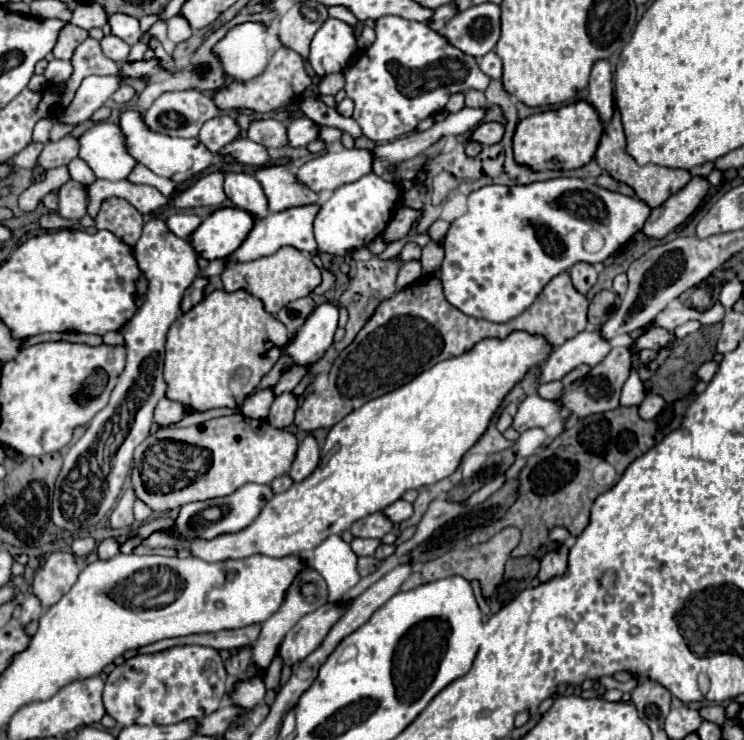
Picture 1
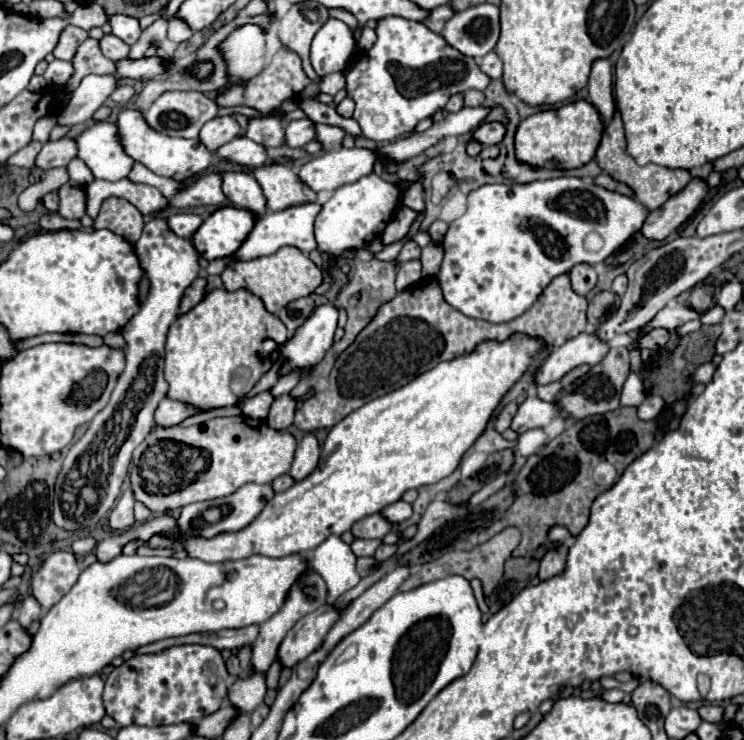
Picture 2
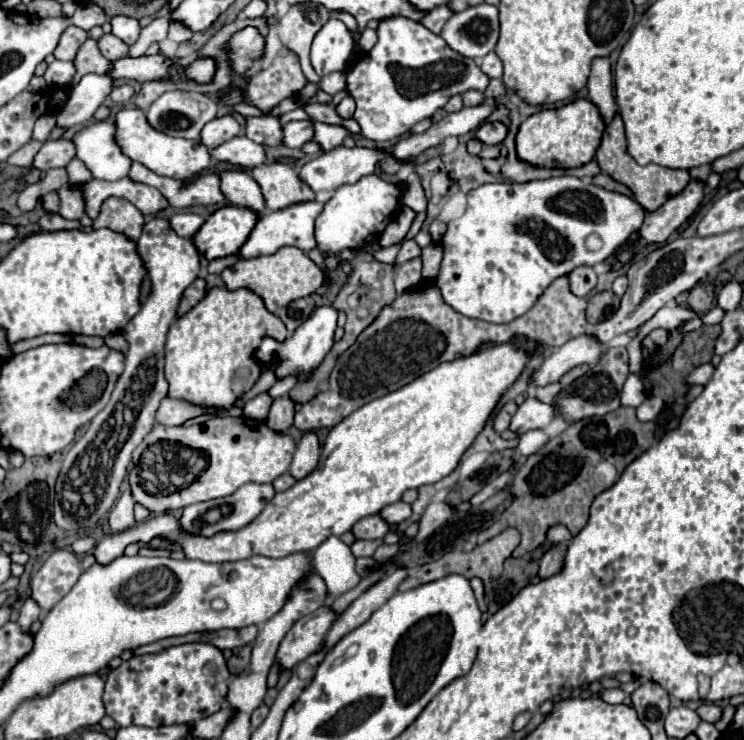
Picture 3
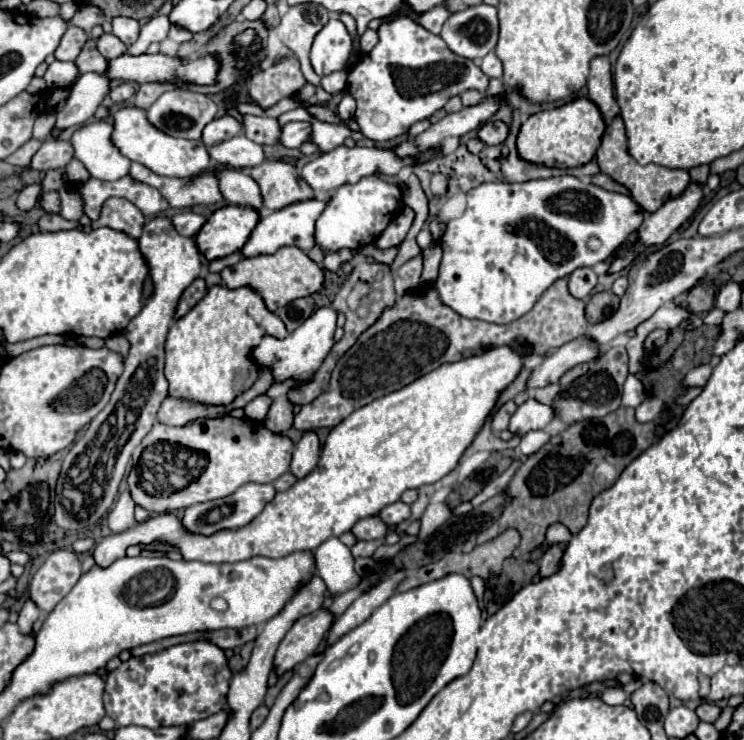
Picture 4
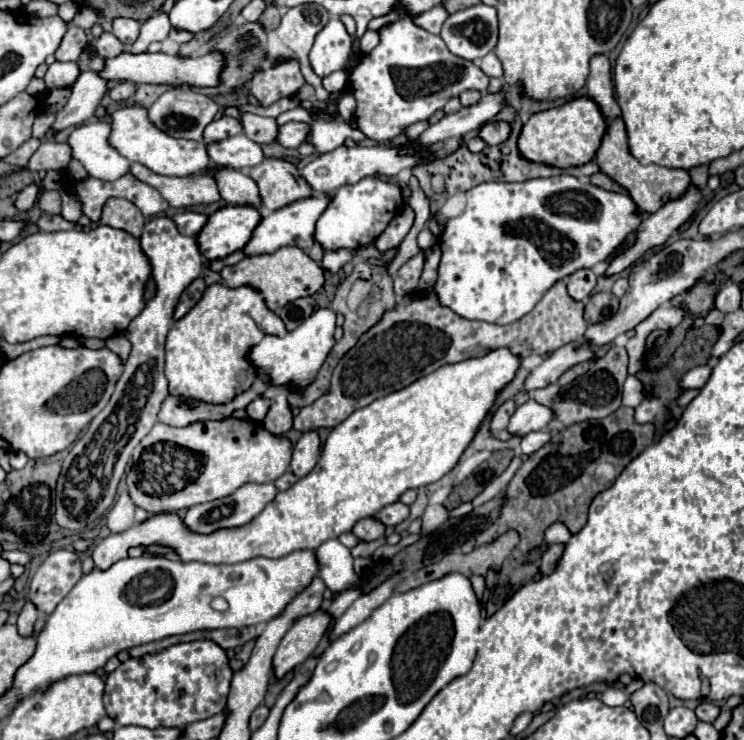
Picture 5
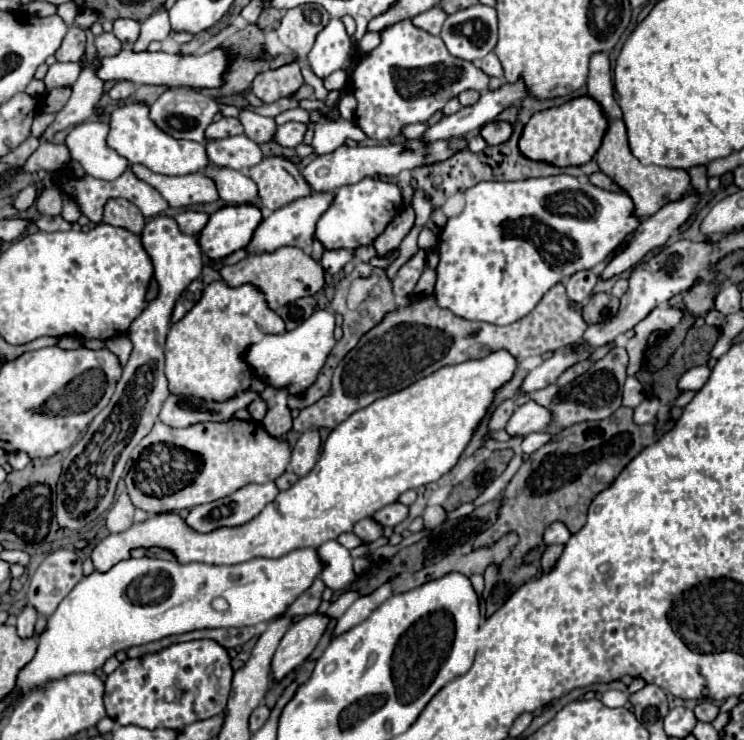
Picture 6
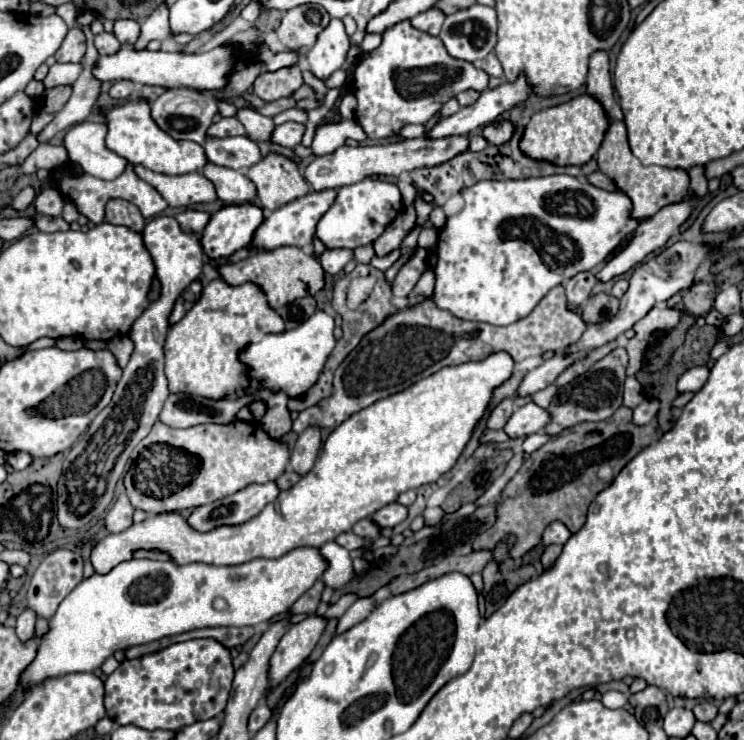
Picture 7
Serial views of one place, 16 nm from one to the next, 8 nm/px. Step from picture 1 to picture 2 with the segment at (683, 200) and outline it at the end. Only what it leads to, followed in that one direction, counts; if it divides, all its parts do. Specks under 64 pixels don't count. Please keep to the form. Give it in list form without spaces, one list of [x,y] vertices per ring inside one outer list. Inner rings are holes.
[[[692,178],[684,190],[680,190],[676,196],[670,196],[660,208],[652,210],[646,216],[644,226],[640,230],[642,236],[650,242],[666,240],[680,224],[684,224],[694,214],[704,194],[706,194],[706,182]]]

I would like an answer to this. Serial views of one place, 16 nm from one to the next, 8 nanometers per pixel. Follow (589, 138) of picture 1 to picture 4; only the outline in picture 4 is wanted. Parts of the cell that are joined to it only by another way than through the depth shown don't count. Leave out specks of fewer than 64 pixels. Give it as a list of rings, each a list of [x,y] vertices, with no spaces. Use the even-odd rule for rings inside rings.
[[[576,98],[560,108],[550,108],[532,114],[520,128],[518,154],[528,162],[544,166],[556,166],[556,168],[582,166],[594,158],[604,130],[606,124],[596,104],[590,98]]]

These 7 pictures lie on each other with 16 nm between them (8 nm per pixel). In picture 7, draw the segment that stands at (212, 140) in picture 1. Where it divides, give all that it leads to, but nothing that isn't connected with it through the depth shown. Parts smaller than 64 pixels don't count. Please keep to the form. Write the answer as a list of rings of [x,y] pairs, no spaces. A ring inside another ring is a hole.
[[[220,118],[208,128],[210,136],[246,136],[244,126],[236,118]]]

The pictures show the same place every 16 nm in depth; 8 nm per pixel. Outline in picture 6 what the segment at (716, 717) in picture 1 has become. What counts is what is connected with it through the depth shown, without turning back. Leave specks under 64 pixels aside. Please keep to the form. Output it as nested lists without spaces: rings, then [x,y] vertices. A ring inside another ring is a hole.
[[[700,702],[696,708],[694,708],[694,714],[698,720],[702,722],[712,722],[716,716],[718,716],[718,706],[714,706],[712,702]]]

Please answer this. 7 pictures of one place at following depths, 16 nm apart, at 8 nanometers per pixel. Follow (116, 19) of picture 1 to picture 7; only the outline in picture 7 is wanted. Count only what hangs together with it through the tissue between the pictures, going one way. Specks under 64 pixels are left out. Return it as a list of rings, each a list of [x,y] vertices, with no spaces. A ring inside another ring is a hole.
[[[116,20],[114,36],[120,44],[134,44],[140,36],[140,24],[136,20]]]

